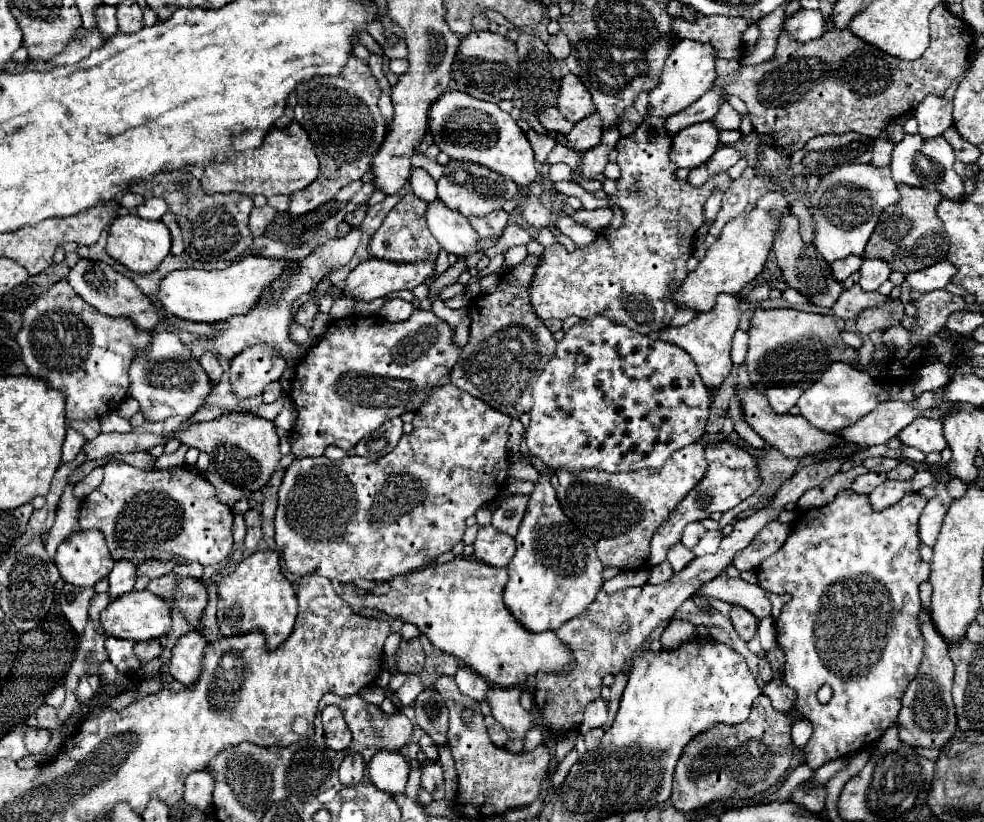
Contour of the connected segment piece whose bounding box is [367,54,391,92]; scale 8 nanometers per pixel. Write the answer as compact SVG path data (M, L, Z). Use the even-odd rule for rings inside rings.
M371 54L371 56L369 56L369 60L367 60L367 64L369 64L369 68L371 68L373 76L377 78L377 82L379 82L379 88L389 92L389 90L391 90L391 84L387 82L387 78L385 78L385 72L383 72L383 60L381 60L377 54Z

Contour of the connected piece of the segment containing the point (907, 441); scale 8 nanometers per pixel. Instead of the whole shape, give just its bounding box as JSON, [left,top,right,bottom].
[897,418,947,454]

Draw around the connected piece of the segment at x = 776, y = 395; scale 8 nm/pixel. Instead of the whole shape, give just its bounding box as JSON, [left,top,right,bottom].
[765,388,803,414]

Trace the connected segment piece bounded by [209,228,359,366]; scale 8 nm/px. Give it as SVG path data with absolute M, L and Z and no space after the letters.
M353 228L351 234L341 240L333 238L325 246L319 246L313 254L309 254L307 258L297 262L295 268L289 268L289 272L285 272L285 276L281 276L281 280L277 280L277 284L273 284L273 288L269 288L269 292L265 292L265 300L261 300L261 304L257 304L257 308L253 308L253 312L249 312L245 316L235 316L229 322L217 322L215 326L217 326L219 334L211 336L209 340L225 358L231 358L237 352L241 352L241 348L247 348L253 344L273 344L277 350L281 350L281 356L287 358L287 366L295 366L295 356L301 346L289 338L289 324L293 322L293 314L291 314L293 300L297 296L309 292L311 288L315 288L319 284L319 280L325 278L333 268L347 264L347 260L355 254L357 246L359 246L357 228Z

